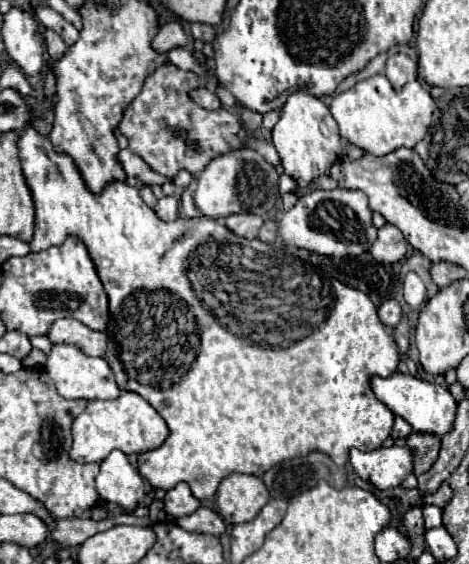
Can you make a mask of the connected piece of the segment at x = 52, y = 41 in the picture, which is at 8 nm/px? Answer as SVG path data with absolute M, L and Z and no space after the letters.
M45 29L43 41L45 41L45 47L47 47L47 51L49 51L49 55L51 55L53 59L61 57L61 55L67 51L67 45L63 43L63 39L61 39L53 29Z

